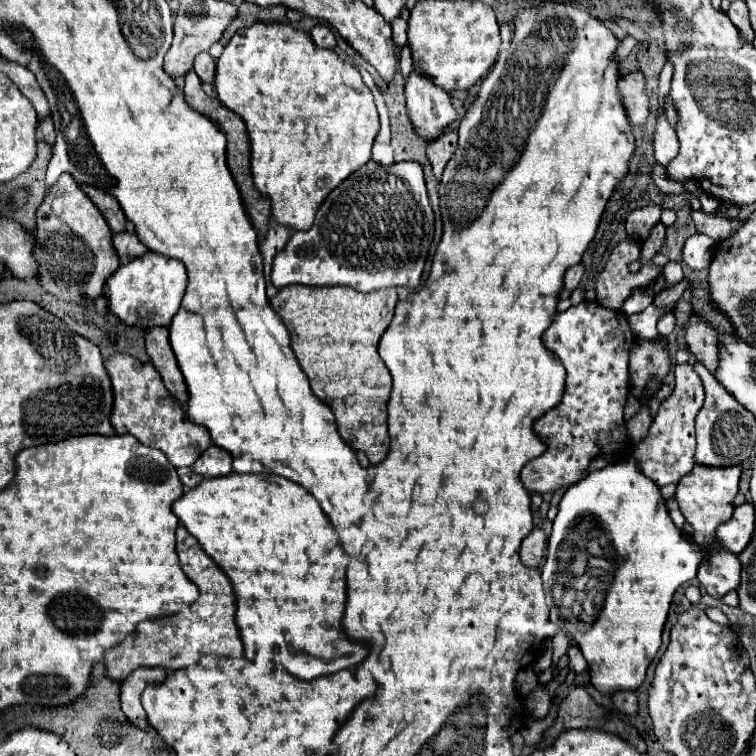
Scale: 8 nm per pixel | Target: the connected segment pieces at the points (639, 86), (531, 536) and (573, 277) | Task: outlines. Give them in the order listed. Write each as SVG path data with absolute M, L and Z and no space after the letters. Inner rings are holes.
M640 71L626 73L620 79L620 93L624 97L624 107L628 121L642 127L650 115L650 97L646 93L646 79Z
M534 527L520 545L520 559L524 561L526 567L538 567L544 559L546 547L548 547L546 531L542 527Z
M582 263L570 267L570 269L566 271L566 275L564 275L564 287L570 289L570 291L574 291L574 289L578 287L582 275L584 275L584 265L582 265Z

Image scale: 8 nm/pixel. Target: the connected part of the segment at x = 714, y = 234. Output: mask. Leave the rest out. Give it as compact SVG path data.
M692 211L692 219L694 219L694 225L696 225L698 233L708 235L716 243L732 237L742 225L740 221L734 221L734 219L728 219L728 217L720 217L720 215L704 215L702 211Z

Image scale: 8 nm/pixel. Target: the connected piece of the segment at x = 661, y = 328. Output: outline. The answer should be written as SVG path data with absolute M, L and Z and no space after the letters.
M666 314L666 317L662 316L657 323L657 330L660 335L667 337L670 335L676 326L676 318L674 314Z

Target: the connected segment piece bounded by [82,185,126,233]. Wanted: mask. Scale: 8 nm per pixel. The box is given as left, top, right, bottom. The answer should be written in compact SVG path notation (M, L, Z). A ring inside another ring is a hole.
M84 185L82 187L86 191L86 195L92 199L92 203L102 211L102 215L106 217L110 229L114 233L122 233L126 229L126 215L122 213L120 205L116 203L116 199L96 187L90 187L90 185Z

